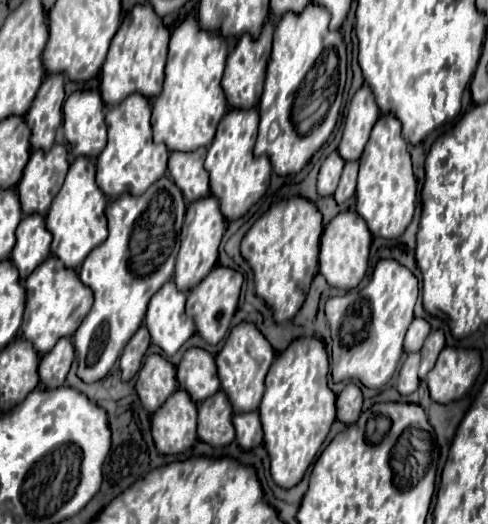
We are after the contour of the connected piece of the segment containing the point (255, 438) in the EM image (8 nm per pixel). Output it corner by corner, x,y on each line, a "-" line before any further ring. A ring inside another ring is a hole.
257,410
245,412
245,414
235,414
233,426
237,430
237,442
243,450
251,450
251,448
263,444
263,430
261,430
261,420
259,420

